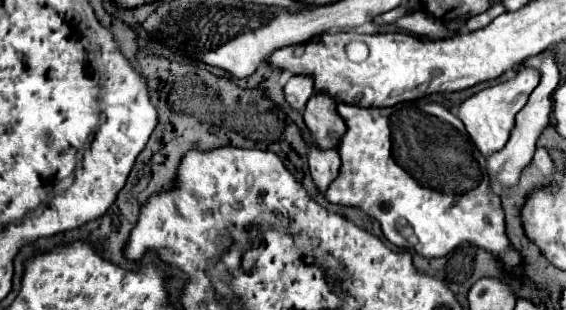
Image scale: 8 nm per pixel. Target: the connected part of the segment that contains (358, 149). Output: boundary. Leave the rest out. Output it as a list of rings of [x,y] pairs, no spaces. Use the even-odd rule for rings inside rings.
[[[404,101],[392,107],[358,107],[338,103],[338,113],[346,123],[346,133],[340,139],[340,173],[326,191],[326,199],[336,205],[358,205],[370,217],[378,219],[384,237],[400,247],[422,257],[444,257],[456,245],[468,241],[482,249],[492,249],[504,257],[504,267],[514,271],[522,259],[514,251],[504,233],[504,211],[500,197],[490,189],[490,177],[484,159],[470,141],[464,123],[440,103]]]

